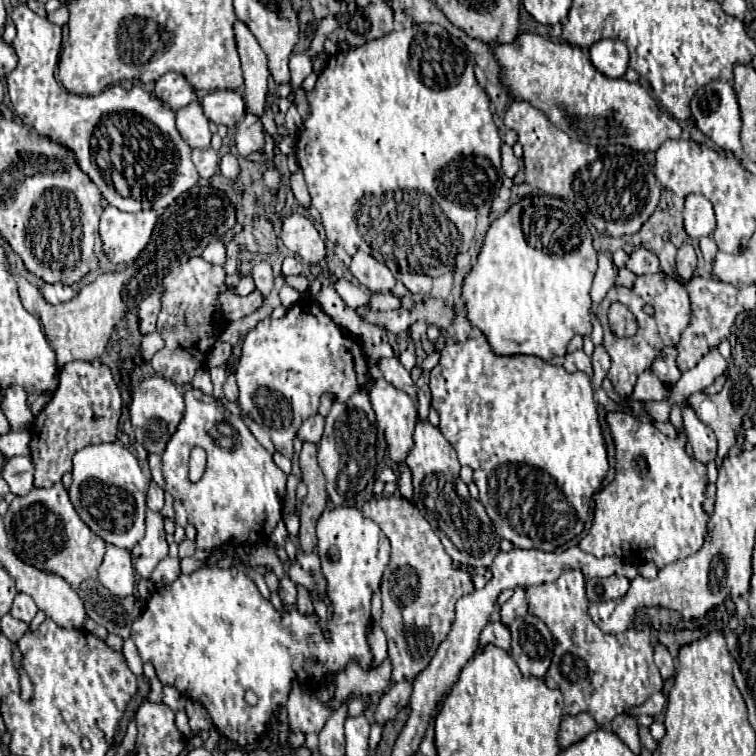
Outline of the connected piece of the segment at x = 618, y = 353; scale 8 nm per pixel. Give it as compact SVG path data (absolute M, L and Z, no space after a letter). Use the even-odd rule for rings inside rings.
M653 273L653 275L639 275L633 287L613 287L607 297L597 305L597 317L603 325L605 331L605 339L603 339L603 347L607 349L609 357L611 357L611 367L607 377L611 379L615 393L631 393L633 385L637 381L637 375L641 371L651 369L651 363L661 355L661 351L665 347L673 347L677 345L679 337L681 337L681 329L685 329L685 325L689 325L691 321L691 305L689 305L689 295L685 293L685 289L675 281L669 279L665 273ZM613 301L619 301L623 305L627 305L633 315L637 317L639 329L635 337L627 337L627 339L619 339L617 335L613 335L607 327L607 309ZM643 305L651 305L653 307L653 315L647 315L643 311Z

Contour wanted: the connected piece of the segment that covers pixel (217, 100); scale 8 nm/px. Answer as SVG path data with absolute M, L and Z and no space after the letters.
M213 91L201 99L203 113L215 125L237 125L245 117L245 101L239 91Z

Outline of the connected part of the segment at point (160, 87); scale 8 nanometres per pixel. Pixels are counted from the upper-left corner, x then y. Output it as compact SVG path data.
M165 73L155 81L155 95L165 101L173 111L197 99L193 87L179 73Z

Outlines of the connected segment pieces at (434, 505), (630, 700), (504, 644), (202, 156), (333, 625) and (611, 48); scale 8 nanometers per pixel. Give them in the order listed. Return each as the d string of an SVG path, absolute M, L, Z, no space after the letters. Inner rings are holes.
M417 421L413 439L415 439L415 447L409 453L407 463L413 471L415 507L423 513L423 517L431 523L433 529L443 521L459 535L463 549L469 553L469 565L489 567L499 551L499 537L493 531L493 525L483 505L469 495L467 485L459 479L459 461L455 449L443 437L443 433L437 427L433 427L429 421Z
M579 569L565 571L559 579L551 583L531 585L527 589L527 603L529 613L537 615L545 621L549 627L555 651L553 651L553 663L547 669L545 683L549 689L559 689L565 699L565 713L577 715L577 713L589 713L599 727L605 727L613 721L615 715L625 713L627 707L641 705L651 697L653 693L663 689L663 677L653 661L653 645L651 645L651 629L647 623L641 625L641 629L627 629L625 633L601 633L597 625L593 625L593 619L589 617L589 599L585 595L585 575Z
M489 621L485 625L485 629L481 631L481 641L479 645L487 645L487 643L493 643L505 651L511 649L511 633L505 625L501 625L501 621Z
M193 149L191 157L199 175L205 179L209 179L219 167L219 155L213 149Z
M339 507L325 511L317 521L317 549L315 553L321 559L323 575L327 579L329 599L333 601L329 607L329 631L331 641L323 637L323 631L319 627L317 615L303 617L295 607L285 607L285 613L281 615L271 607L267 599L261 597L257 585L247 577L245 571L237 567L229 569L211 569L201 567L189 575L179 575L171 585L161 587L153 591L149 597L143 613L133 621L133 633L131 639L135 641L139 655L143 663L151 663L155 667L157 679L163 685L175 687L181 695L201 703L213 725L221 735L227 739L247 745L255 743L257 737L265 735L269 729L269 721L275 711L281 715L279 725L279 743L289 741L295 749L299 749L305 741L303 733L289 733L287 725L287 695L293 681L301 683L301 669L311 673L311 685L313 681L335 681L335 675L341 667L347 665L347 661L357 659L363 669L371 669L371 651L367 645L367 625L371 621L369 601L375 591L379 591L381 575L390 559L390 543L379 525L371 519L367 519L359 509L355 507ZM253 689L259 697L259 703L255 707L247 705L245 691Z
M601 39L591 45L589 61L607 77L623 77L629 67L629 53L623 41Z

